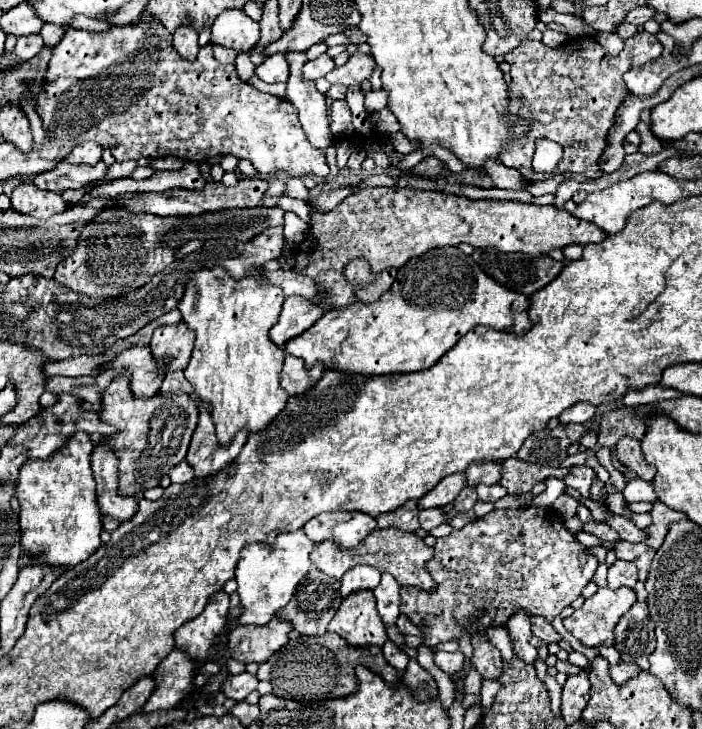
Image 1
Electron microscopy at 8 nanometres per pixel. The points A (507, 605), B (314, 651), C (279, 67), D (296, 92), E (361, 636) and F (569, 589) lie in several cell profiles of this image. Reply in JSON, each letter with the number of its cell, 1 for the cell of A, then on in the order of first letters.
{"A":1,"B":2,"C":3,"D":4,"E":5,"F":1}

